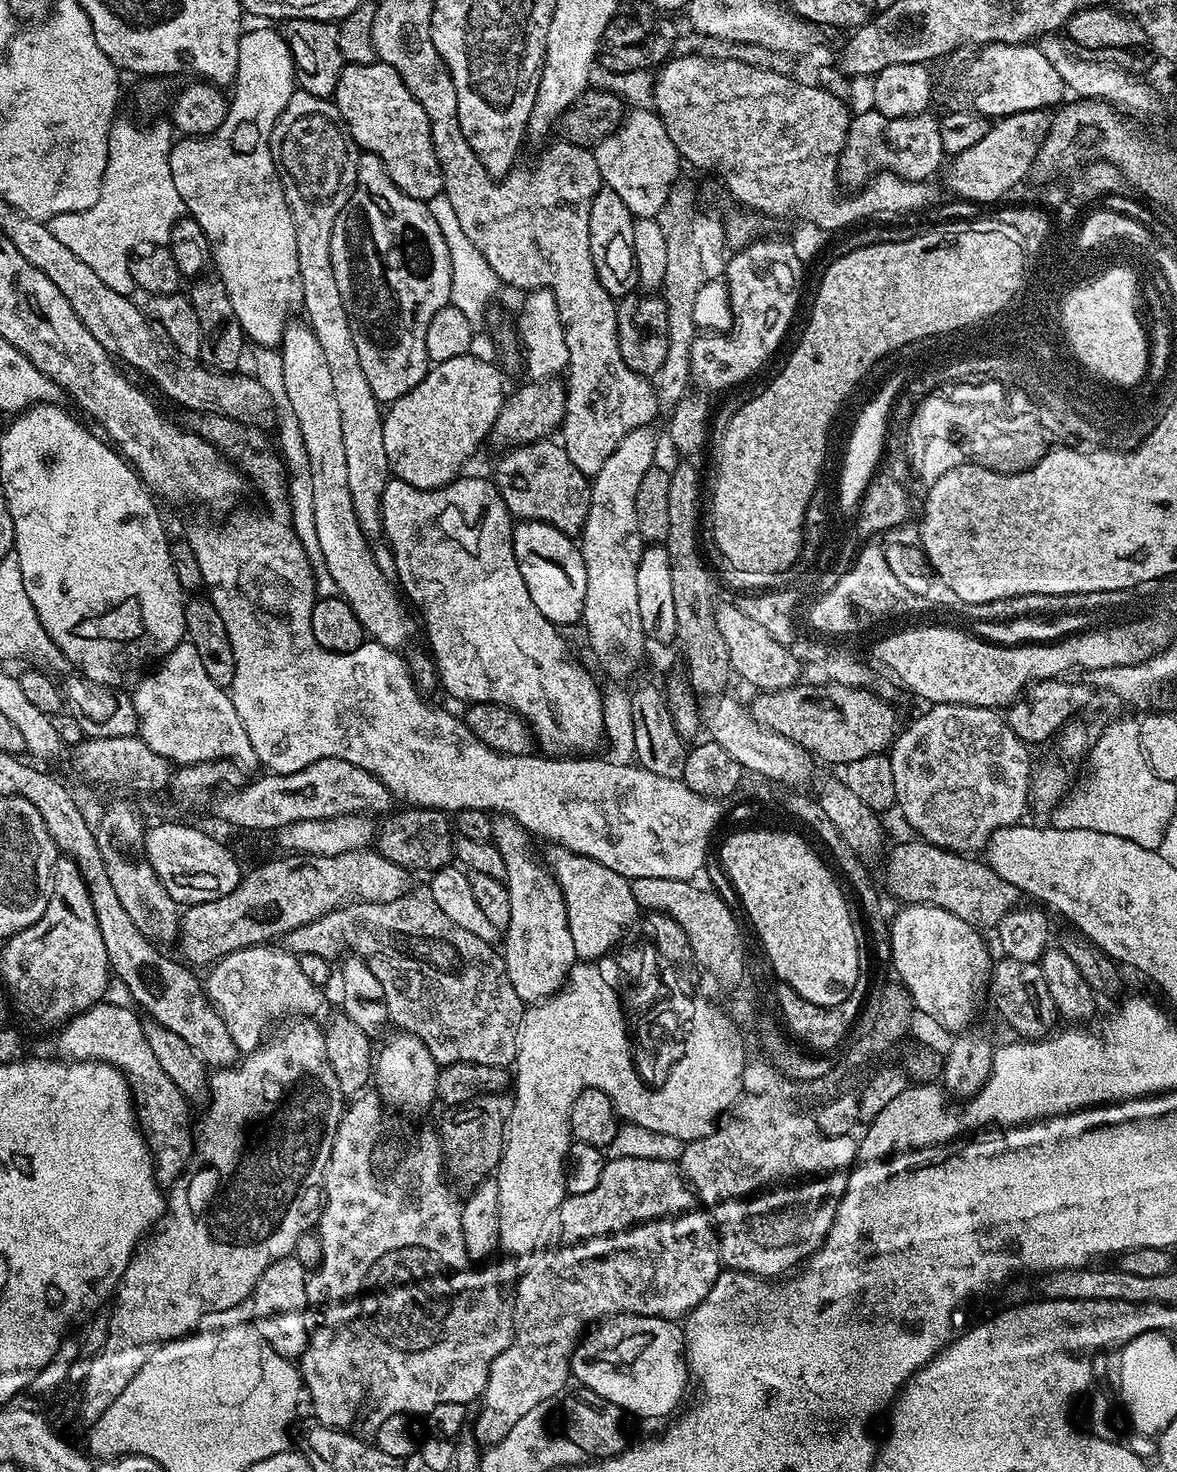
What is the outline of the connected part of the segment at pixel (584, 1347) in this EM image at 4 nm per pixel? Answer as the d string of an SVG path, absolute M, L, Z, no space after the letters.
M620 1312L599 1321L591 1329L593 1332L588 1337L585 1335L572 1349L570 1372L577 1380L575 1383L594 1390L594 1394L602 1394L602 1398L614 1402L614 1406L626 1414L633 1412L644 1420L670 1415L684 1396L684 1386L690 1382L688 1365L684 1362L684 1341L681 1333L672 1329L672 1324L671 1319L663 1316L639 1316L633 1312Z

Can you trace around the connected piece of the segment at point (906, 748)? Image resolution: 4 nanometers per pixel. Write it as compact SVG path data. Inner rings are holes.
M934 704L927 709L912 725L905 727L893 742L890 755L894 766L894 790L896 791L895 807L900 808L902 815L908 819L910 827L914 828L923 839L930 844L936 844L945 850L972 850L968 848L983 849L988 839L994 833L1003 828L1009 828L1012 824L1021 823L1024 807L1030 802L1030 789L1034 784L1032 778L1032 756L1029 745L1014 732L1008 725L1007 719L997 709L979 708L978 706L966 706L965 704Z

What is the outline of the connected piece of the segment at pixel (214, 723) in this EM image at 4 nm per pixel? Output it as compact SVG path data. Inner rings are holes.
M181 642L174 650L159 661L160 669L153 676L148 676L136 689L131 689L132 705L138 721L140 739L154 750L154 754L162 754L177 765L200 764L215 760L233 760L240 766L257 763L254 750L250 746L250 738L246 738L246 730L238 718L238 710L234 710L232 697L225 689L220 688L206 674L202 666L202 658L198 658L198 650L187 642Z

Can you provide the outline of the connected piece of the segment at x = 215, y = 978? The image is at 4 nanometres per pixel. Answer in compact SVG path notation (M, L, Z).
M265 943L228 952L215 961L208 980L206 976L209 1000L216 1011L233 1025L260 1028L268 1019L276 1020L279 1016L308 1018L313 1015L311 1012L316 1008L315 982L304 973L300 960L291 951L280 946L270 947Z

